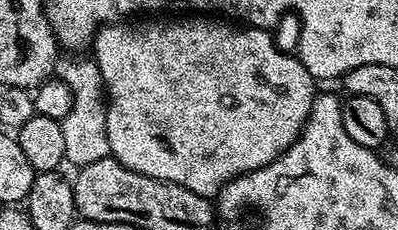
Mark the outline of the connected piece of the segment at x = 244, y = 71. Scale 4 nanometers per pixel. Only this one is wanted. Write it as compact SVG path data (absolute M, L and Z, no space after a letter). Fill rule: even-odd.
M175 16L172 18L175 18L172 22L147 22L151 20L139 20L136 21L139 23L137 23L135 27L127 26L131 24L108 24L106 26L100 26L95 32L95 41L93 43L93 51L95 50L95 53L93 53L93 59L96 65L100 68L100 74L103 77L103 84L105 87L110 157L116 158L116 160L121 163L124 168L126 168L126 170L141 172L141 176L156 178L162 182L172 182L181 188L189 188L189 192L197 192L203 198L211 198L212 196L218 195L226 182L231 182L237 176L248 174L257 168L261 168L265 164L269 164L273 160L277 160L277 156L281 156L288 148L290 148L290 146L292 146L293 143L295 143L295 141L297 141L300 132L303 130L304 124L307 122L309 112L311 111L311 105L313 104L313 100L317 93L317 87L315 87L317 86L317 82L316 79L311 77L311 73L307 71L305 64L299 61L298 57L296 57L294 53L286 54L285 51L279 50L278 44L271 39L272 31L270 29L260 28L258 26L228 24L226 21L216 20L211 16Z

